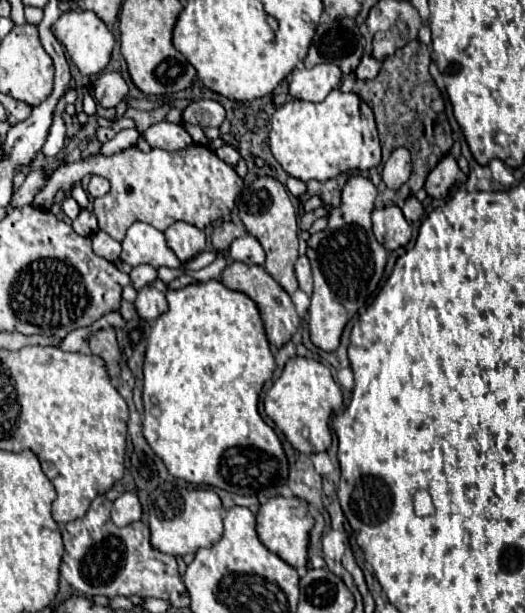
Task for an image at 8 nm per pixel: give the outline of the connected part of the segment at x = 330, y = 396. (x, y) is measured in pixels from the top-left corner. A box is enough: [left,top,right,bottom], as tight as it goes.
[264,355,342,455]

